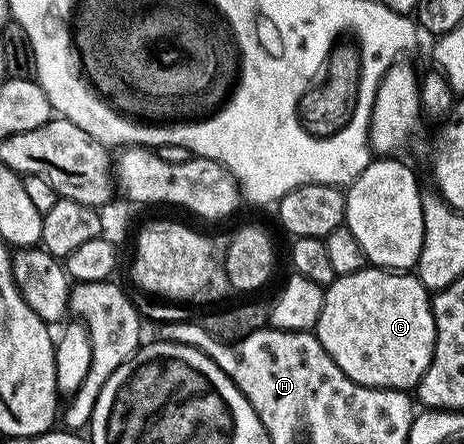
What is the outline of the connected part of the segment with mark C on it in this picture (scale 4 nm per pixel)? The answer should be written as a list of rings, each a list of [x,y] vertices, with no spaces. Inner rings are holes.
[[[364,268],[352,274],[340,274],[335,282],[323,291],[323,307],[317,320],[313,333],[319,342],[329,352],[329,356],[359,386],[378,386],[381,390],[410,391],[418,387],[421,376],[429,368],[429,364],[435,355],[435,321],[431,311],[431,294],[421,285],[418,277],[411,272],[392,272],[382,268]]]

